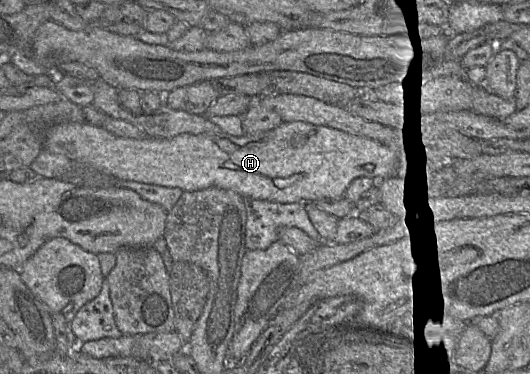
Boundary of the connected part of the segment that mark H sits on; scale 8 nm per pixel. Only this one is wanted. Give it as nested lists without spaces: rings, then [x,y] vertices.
[[[86,121],[83,122],[61,122],[52,125],[45,137],[44,149],[48,152],[62,155],[74,162],[89,165],[105,175],[121,180],[135,181],[146,184],[160,185],[165,187],[176,187],[184,192],[198,191],[209,187],[218,187],[232,190],[248,200],[263,200],[280,204],[287,203],[309,203],[322,199],[339,199],[346,190],[349,183],[356,178],[370,178],[374,182],[380,182],[384,178],[389,178],[392,172],[392,164],[396,162],[398,151],[375,139],[358,136],[337,130],[328,126],[313,125],[303,121],[281,122],[277,127],[269,131],[263,131],[252,135],[232,136],[227,135],[223,130],[219,132],[203,132],[198,134],[181,133],[171,138],[124,138],[115,135],[102,126],[94,126]]]

